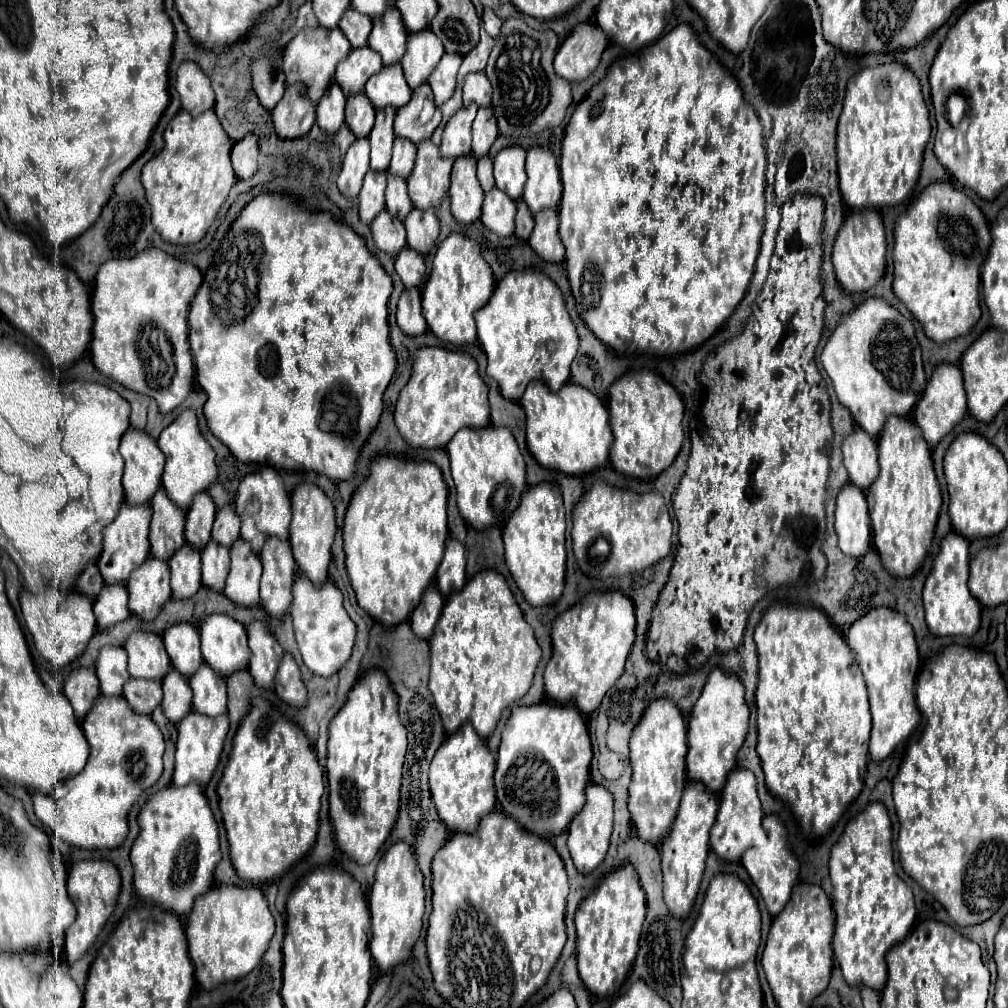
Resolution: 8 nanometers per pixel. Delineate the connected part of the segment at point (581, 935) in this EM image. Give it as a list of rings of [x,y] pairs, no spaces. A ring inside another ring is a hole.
[[[624,862],[620,868],[610,872],[596,890],[584,898],[580,910],[576,912],[576,956],[578,972],[584,986],[588,986],[588,992],[596,996],[612,996],[620,988],[638,952],[644,916],[644,890],[630,862]]]

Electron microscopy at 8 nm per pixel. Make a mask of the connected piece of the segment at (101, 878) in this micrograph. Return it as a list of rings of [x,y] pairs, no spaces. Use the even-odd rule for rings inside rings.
[[[82,860],[76,862],[68,872],[68,896],[76,906],[76,920],[66,930],[66,956],[68,962],[76,962],[94,944],[104,922],[110,918],[116,898],[120,892],[120,874],[112,862],[104,860]]]

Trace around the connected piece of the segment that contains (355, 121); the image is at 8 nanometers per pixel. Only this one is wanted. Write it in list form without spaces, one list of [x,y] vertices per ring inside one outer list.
[[[354,94],[346,100],[346,124],[356,138],[366,138],[374,126],[376,108],[366,94]]]

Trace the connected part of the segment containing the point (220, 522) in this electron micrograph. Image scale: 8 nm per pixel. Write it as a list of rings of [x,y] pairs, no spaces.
[[[234,502],[218,510],[212,528],[212,538],[222,546],[232,546],[240,538],[240,516],[236,514]]]

